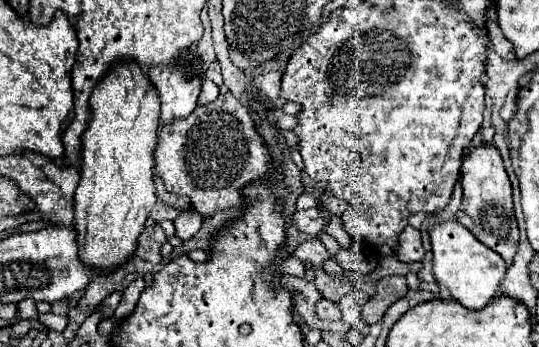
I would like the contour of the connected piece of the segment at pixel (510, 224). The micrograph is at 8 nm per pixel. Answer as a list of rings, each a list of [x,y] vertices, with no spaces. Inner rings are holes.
[[[479,144],[469,150],[463,160],[463,202],[457,212],[457,220],[485,246],[495,250],[507,264],[513,262],[517,252],[517,220],[511,202],[511,182],[503,168],[501,156],[495,146]]]

